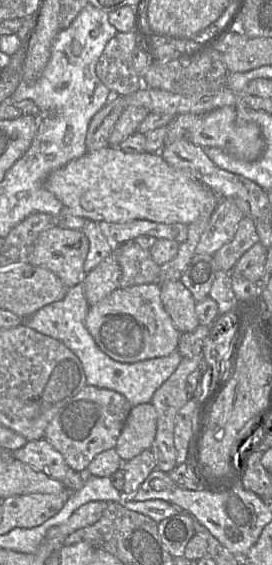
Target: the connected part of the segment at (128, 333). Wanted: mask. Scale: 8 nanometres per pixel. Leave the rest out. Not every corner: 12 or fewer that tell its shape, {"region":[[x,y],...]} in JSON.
{"region":[[160,284],[119,287],[85,325],[122,363],[164,357],[181,333]]}

